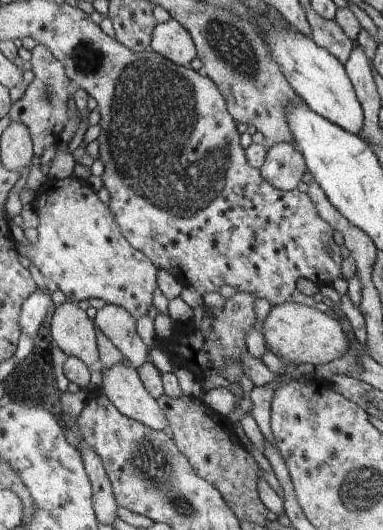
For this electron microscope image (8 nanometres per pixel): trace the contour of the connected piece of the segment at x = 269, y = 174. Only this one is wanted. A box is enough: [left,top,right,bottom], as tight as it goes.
[259,143,308,191]

